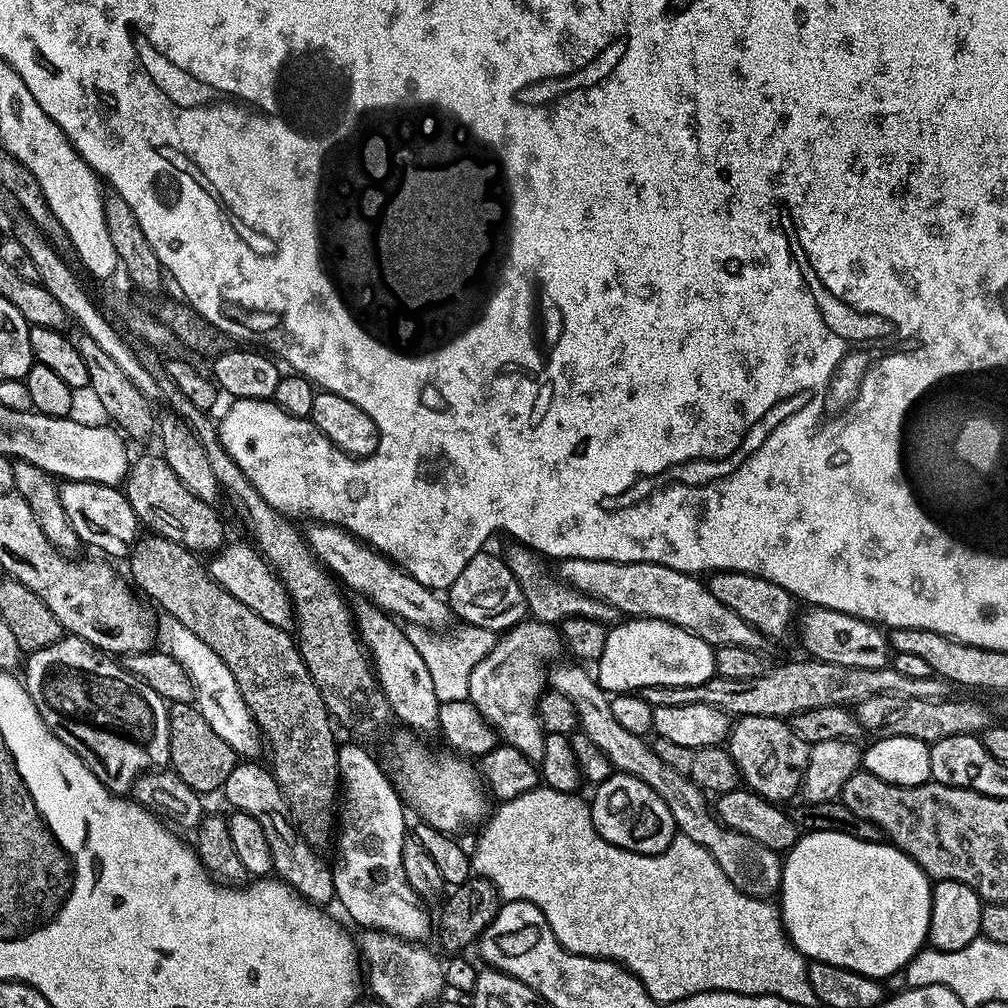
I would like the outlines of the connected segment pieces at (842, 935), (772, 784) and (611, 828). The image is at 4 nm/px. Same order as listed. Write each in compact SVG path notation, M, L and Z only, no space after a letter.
M813 832L805 835L796 843L796 847L787 853L783 865L784 881L780 883L778 907L784 922L784 930L788 933L788 939L791 940L792 945L809 961L854 970L858 974L870 977L872 980L884 982L887 981L887 976L896 976L899 972L901 975L907 969L910 961L918 953L925 951L928 944L930 922L932 921L932 889L934 884L905 852L899 852L897 848L892 847L891 843L867 844L866 842L858 842L858 838L850 838L842 834Z
M739 717L733 723L726 747L738 766L747 791L756 792L762 799L781 806L787 805L787 800L795 792L797 795L801 791L804 776L808 773L812 746L796 733L788 720Z
M613 774L605 784L599 785L595 792L596 797L591 797L590 800L594 826L598 830L598 834L602 834L602 838L606 842L610 842L613 848L621 848L643 856L660 856L676 839L678 829L670 814L670 806L666 806L666 802L662 802L660 795L650 786L646 786L646 782L633 776Z

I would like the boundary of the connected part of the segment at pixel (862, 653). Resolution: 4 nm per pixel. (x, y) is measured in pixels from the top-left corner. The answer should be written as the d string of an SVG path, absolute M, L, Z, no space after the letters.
M812 606L807 611L801 620L799 617L798 632L800 628L800 638L808 651L805 653L811 659L834 666L854 666L858 670L882 670L893 663L892 645L883 627L829 608Z

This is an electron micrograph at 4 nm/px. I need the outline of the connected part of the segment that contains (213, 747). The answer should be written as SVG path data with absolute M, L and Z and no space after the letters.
M192 704L171 705L168 710L168 717L170 718L171 771L176 772L178 778L182 778L182 782L186 782L186 786L190 786L190 790L201 794L207 794L207 792L219 793L226 787L227 779L234 773L238 765L236 751L226 742L222 742L222 738L218 738L217 732L211 728L210 722L206 722L206 718L202 718L199 708Z

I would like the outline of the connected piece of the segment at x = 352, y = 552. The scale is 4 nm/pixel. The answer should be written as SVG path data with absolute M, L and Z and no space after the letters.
M321 522L313 523L311 527L312 529L307 529L306 539L312 548L312 553L341 585L357 592L360 595L358 597L375 604L397 621L405 625L410 624L408 626L431 630L448 630L453 627L452 609L443 595L422 586L403 568L397 566L388 557L380 555L375 548L365 544L363 540L357 540L345 528L337 528L335 524Z

